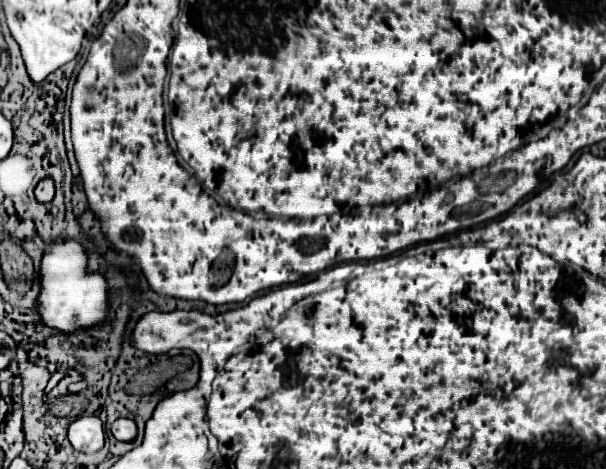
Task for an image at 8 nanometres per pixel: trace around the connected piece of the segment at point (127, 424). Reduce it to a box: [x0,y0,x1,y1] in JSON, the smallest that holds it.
[111,419,137,441]

